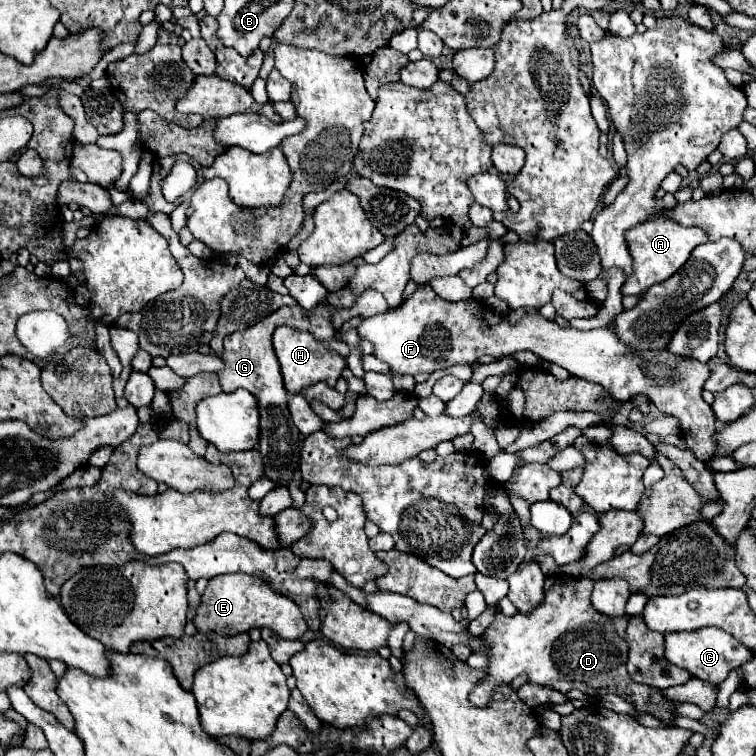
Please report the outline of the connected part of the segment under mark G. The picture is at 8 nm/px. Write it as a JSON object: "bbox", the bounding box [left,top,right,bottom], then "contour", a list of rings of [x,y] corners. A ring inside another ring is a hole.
{"bbox":[218,305,334,477],"contour":[[[300,305],[292,307],[280,307],[278,311],[270,313],[256,325],[252,325],[246,331],[232,333],[224,339],[224,353],[220,359],[224,361],[224,367],[218,371],[218,379],[222,385],[222,391],[236,391],[246,389],[254,393],[254,397],[260,403],[260,443],[258,451],[264,457],[264,475],[266,477],[292,477],[298,461],[300,461],[300,449],[302,441],[298,439],[298,429],[292,423],[290,411],[288,411],[288,391],[284,389],[280,363],[276,359],[274,347],[272,347],[272,333],[276,327],[296,327],[300,331],[312,333],[316,339],[332,339],[334,327],[332,327],[332,315],[324,307],[316,307],[310,315]]]}

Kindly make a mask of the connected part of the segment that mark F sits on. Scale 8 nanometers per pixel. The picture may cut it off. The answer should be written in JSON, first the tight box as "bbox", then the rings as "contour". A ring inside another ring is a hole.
{"bbox":[358,285,716,461],"contour":[[[422,285],[400,307],[396,307],[388,313],[364,319],[358,327],[358,333],[362,339],[366,339],[374,345],[374,355],[380,361],[386,361],[390,365],[392,373],[404,373],[404,375],[432,373],[436,369],[464,365],[464,363],[472,365],[472,363],[476,363],[476,359],[480,355],[512,355],[516,351],[532,351],[540,359],[568,369],[570,375],[574,375],[574,377],[582,377],[582,379],[600,383],[618,401],[628,401],[630,397],[634,397],[638,393],[648,393],[648,397],[658,407],[658,411],[672,415],[680,421],[684,441],[686,441],[688,449],[696,455],[696,459],[708,461],[710,457],[714,457],[716,445],[712,441],[712,433],[716,431],[716,427],[714,427],[716,417],[714,417],[710,405],[702,399],[702,387],[704,387],[704,381],[708,379],[706,363],[688,361],[688,359],[672,355],[670,351],[632,355],[630,349],[624,343],[620,343],[620,339],[608,327],[590,329],[590,331],[578,331],[574,327],[560,327],[558,323],[544,319],[538,311],[526,311],[524,317],[512,325],[512,323],[508,323],[506,315],[494,313],[480,299],[464,299],[464,301],[450,303],[450,301],[440,299],[432,291],[430,285]]]}

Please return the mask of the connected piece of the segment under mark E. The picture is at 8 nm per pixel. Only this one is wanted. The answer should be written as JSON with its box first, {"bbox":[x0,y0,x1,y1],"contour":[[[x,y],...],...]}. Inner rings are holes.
{"bbox":[194,573,306,639],"contour":[[[242,573],[236,575],[220,575],[210,579],[206,591],[202,593],[200,605],[196,609],[194,625],[198,633],[214,631],[218,635],[238,635],[252,627],[268,627],[276,631],[284,639],[300,639],[306,633],[306,621],[294,601],[280,597],[280,593],[272,593],[264,581],[256,581],[256,577],[248,577]]]}

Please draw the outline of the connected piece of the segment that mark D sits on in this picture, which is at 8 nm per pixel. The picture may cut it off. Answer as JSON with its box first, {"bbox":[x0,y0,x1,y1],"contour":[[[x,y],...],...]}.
{"bbox":[470,573,678,726],"contour":[[[554,573],[546,577],[544,603],[534,613],[516,613],[514,617],[498,613],[494,623],[484,631],[484,637],[494,643],[488,655],[488,677],[470,693],[470,701],[478,707],[490,705],[490,697],[500,683],[508,685],[520,673],[528,673],[532,683],[552,687],[560,693],[568,693],[570,689],[578,689],[590,697],[614,693],[632,703],[640,713],[649,713],[672,726],[678,717],[674,713],[678,703],[668,701],[664,691],[640,685],[628,675],[626,627],[632,617],[606,617],[598,613],[590,603],[590,591],[592,581],[588,577]]]}

